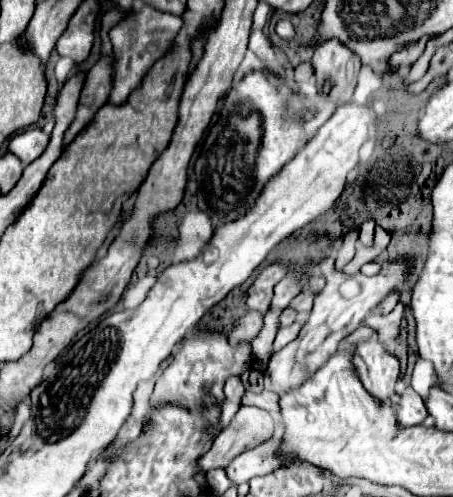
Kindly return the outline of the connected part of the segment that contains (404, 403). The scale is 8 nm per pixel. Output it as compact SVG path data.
M407 386L407 390L401 394L397 418L403 426L417 426L417 424L423 424L423 420L427 418L425 402L411 386Z

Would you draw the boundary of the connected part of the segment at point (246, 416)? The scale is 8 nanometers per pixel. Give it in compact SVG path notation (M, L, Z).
M241 406L230 425L215 438L211 450L199 460L201 468L227 468L235 456L265 444L277 430L273 416L255 406Z

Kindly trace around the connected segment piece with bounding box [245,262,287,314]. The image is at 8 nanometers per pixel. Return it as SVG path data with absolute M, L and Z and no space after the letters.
M275 262L275 264L265 266L247 290L247 300L245 300L247 312L257 310L257 312L265 314L269 310L269 304L273 298L273 288L285 274L287 274L287 264L283 264L283 262Z

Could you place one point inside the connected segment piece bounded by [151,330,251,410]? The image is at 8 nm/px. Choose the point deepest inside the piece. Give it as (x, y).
(204, 361)

